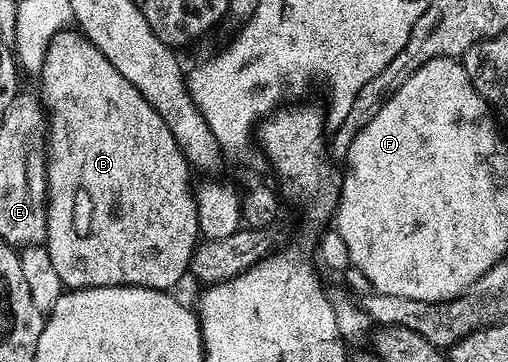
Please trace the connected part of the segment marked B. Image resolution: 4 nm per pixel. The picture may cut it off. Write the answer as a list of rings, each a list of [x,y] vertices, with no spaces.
[[[63,31],[63,32],[60,32],[60,33],[58,33],[58,34],[56,34],[56,35],[55,35],[55,36],[54,36],[54,37],[53,37],[53,38],[52,38],[52,39],[51,39],[51,40],[50,40],[50,46],[48,46],[48,48],[46,48],[46,58],[45,58],[45,59],[44,59],[44,63],[43,63],[43,64],[42,64],[42,72],[41,72],[41,74],[40,74],[40,80],[42,80],[42,89],[41,89],[41,88],[40,88],[40,100],[41,100],[41,102],[42,102],[42,104],[43,104],[43,106],[44,106],[44,108],[45,108],[45,110],[46,110],[46,115],[47,115],[47,118],[48,118],[48,132],[47,132],[47,134],[46,134],[46,143],[45,143],[45,146],[44,146],[44,148],[45,148],[45,150],[46,150],[46,240],[45,240],[45,242],[44,242],[44,248],[46,248],[46,250],[47,250],[47,251],[48,251],[48,255],[49,255],[49,256],[50,256],[50,258],[51,258],[51,259],[52,259],[52,267],[56,267],[56,275],[60,275],[60,279],[61,279],[61,280],[62,280],[62,284],[63,284],[63,286],[65,286],[65,288],[66,288],[66,289],[67,289],[67,290],[72,290],[72,289],[91,289],[91,288],[92,288],[92,287],[116,287],[116,286],[117,286],[117,285],[135,285],[135,286],[136,286],[136,287],[144,287],[144,288],[145,288],[145,289],[157,289],[157,290],[159,290],[159,291],[170,291],[170,290],[173,290],[173,289],[170,289],[170,288],[172,288],[172,287],[173,287],[173,285],[174,285],[174,284],[176,284],[176,283],[177,283],[177,281],[178,281],[178,280],[180,280],[180,279],[181,279],[181,277],[182,277],[182,276],[184,276],[184,275],[185,275],[185,276],[187,276],[187,273],[188,273],[188,270],[189,270],[189,267],[190,267],[190,260],[191,260],[191,259],[192,259],[192,255],[193,255],[193,254],[194,254],[194,251],[195,251],[195,249],[197,249],[197,248],[198,248],[198,246],[199,246],[199,244],[200,244],[200,234],[199,234],[199,231],[198,231],[198,198],[197,198],[197,196],[196,196],[196,189],[195,189],[195,186],[194,186],[194,185],[193,185],[193,184],[192,184],[192,185],[191,185],[191,186],[190,186],[190,173],[191,173],[191,174],[192,174],[192,166],[190,166],[190,164],[189,164],[189,163],[187,163],[187,162],[186,162],[186,156],[184,156],[184,154],[182,154],[182,153],[181,153],[181,151],[179,151],[179,150],[178,150],[178,144],[177,144],[177,143],[176,143],[176,139],[175,139],[175,138],[174,138],[174,136],[173,136],[173,135],[172,135],[172,131],[168,131],[168,123],[164,123],[164,119],[160,119],[160,115],[159,115],[159,114],[158,114],[158,113],[157,113],[157,112],[156,112],[156,111],[155,111],[155,110],[154,110],[154,108],[153,108],[153,107],[151,107],[151,105],[150,105],[150,104],[149,104],[149,103],[148,103],[148,99],[144,99],[144,95],[140,95],[140,91],[139,91],[139,90],[138,90],[138,89],[137,89],[137,88],[136,88],[136,87],[132,87],[132,83],[131,83],[131,82],[130,82],[130,81],[129,81],[129,80],[128,80],[128,79],[124,79],[124,75],[120,75],[120,71],[116,71],[116,67],[115,67],[115,66],[114,66],[114,65],[113,65],[113,64],[112,64],[112,63],[108,63],[108,59],[107,59],[107,58],[106,58],[106,56],[105,56],[105,55],[103,55],[103,54],[102,54],[102,53],[101,53],[101,52],[100,52],[100,51],[99,51],[99,50],[98,50],[98,49],[97,49],[97,47],[96,47],[96,46],[95,46],[95,45],[93,45],[93,44],[92,44],[92,43],[91,43],[91,42],[90,42],[90,40],[88,40],[88,39],[87,39],[87,37],[84,37],[84,36],[82,36],[82,34],[81,34],[81,33],[80,33],[80,32],[78,32],[78,31],[73,31],[73,33],[70,33],[70,32],[71,32],[71,31]]]

